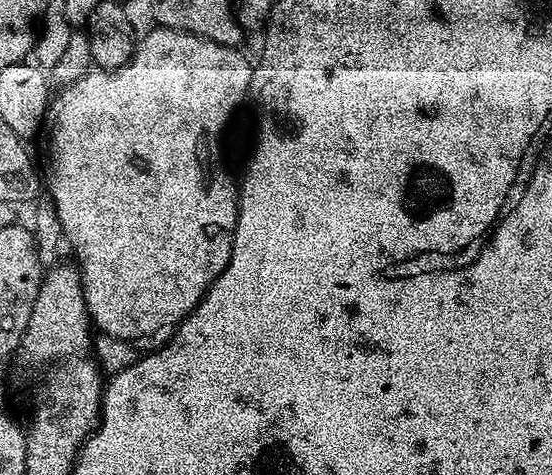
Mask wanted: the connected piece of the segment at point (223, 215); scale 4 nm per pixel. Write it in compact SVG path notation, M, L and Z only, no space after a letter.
M155 27L152 33L147 33L144 37L142 34L128 65L110 71L89 72L72 85L62 86L56 92L59 94L56 97L54 94L50 102L51 166L47 169L47 177L45 173L45 189L46 192L47 189L51 192L48 193L49 200L55 204L66 244L71 244L71 249L75 252L73 261L83 281L87 314L100 334L135 343L138 342L138 337L151 337L162 329L170 330L195 310L199 300L207 294L207 288L218 279L229 263L235 224L239 218L239 195L236 178L231 178L227 161L223 158L223 132L226 131L235 108L248 96L253 72L252 62L247 62L239 52L238 48L213 43L195 33Z

